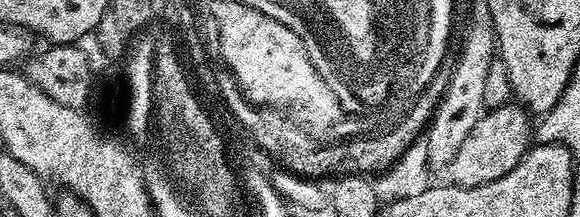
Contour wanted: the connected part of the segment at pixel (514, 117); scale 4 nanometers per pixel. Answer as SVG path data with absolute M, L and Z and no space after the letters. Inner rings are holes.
M513 106L502 107L499 111L492 112L487 119L486 116L479 118L470 138L464 141L458 155L454 156L449 164L449 182L453 186L463 189L483 187L512 173L512 169L520 165L520 161L532 147L532 127L530 131L532 119L521 106Z

